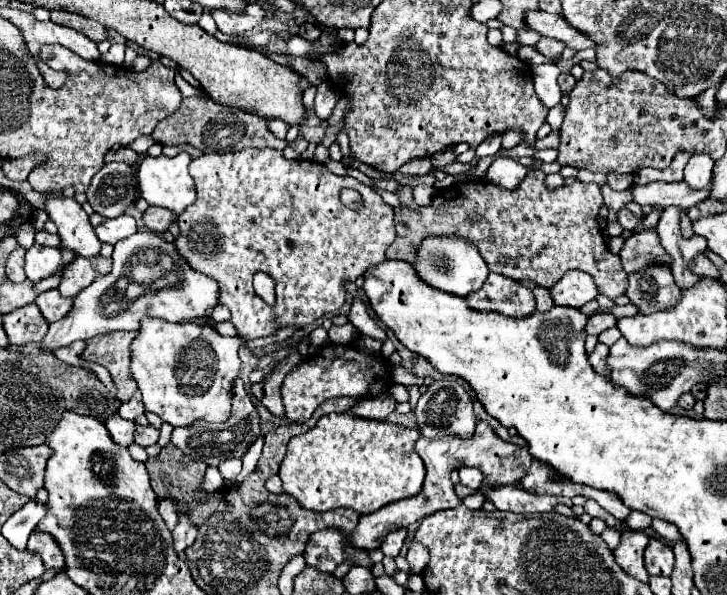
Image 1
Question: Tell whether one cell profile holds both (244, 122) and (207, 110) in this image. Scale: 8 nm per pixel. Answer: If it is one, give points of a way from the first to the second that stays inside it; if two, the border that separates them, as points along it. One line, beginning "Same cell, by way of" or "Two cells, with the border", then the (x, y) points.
Same cell, by way of (225, 119)

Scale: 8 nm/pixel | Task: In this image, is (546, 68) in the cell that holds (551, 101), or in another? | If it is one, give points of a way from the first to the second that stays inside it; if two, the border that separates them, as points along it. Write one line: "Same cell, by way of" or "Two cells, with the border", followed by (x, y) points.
Same cell, by way of (551, 85)

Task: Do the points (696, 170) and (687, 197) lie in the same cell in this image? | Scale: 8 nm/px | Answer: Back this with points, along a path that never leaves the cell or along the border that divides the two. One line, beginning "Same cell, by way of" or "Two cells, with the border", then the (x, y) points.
Two cells, with the border (683, 180), (684, 184), (687, 184), (688, 186), (691, 186), (692, 188), (698, 190), (705, 189), (705, 187), (707, 187), (708, 184), (710, 184)

